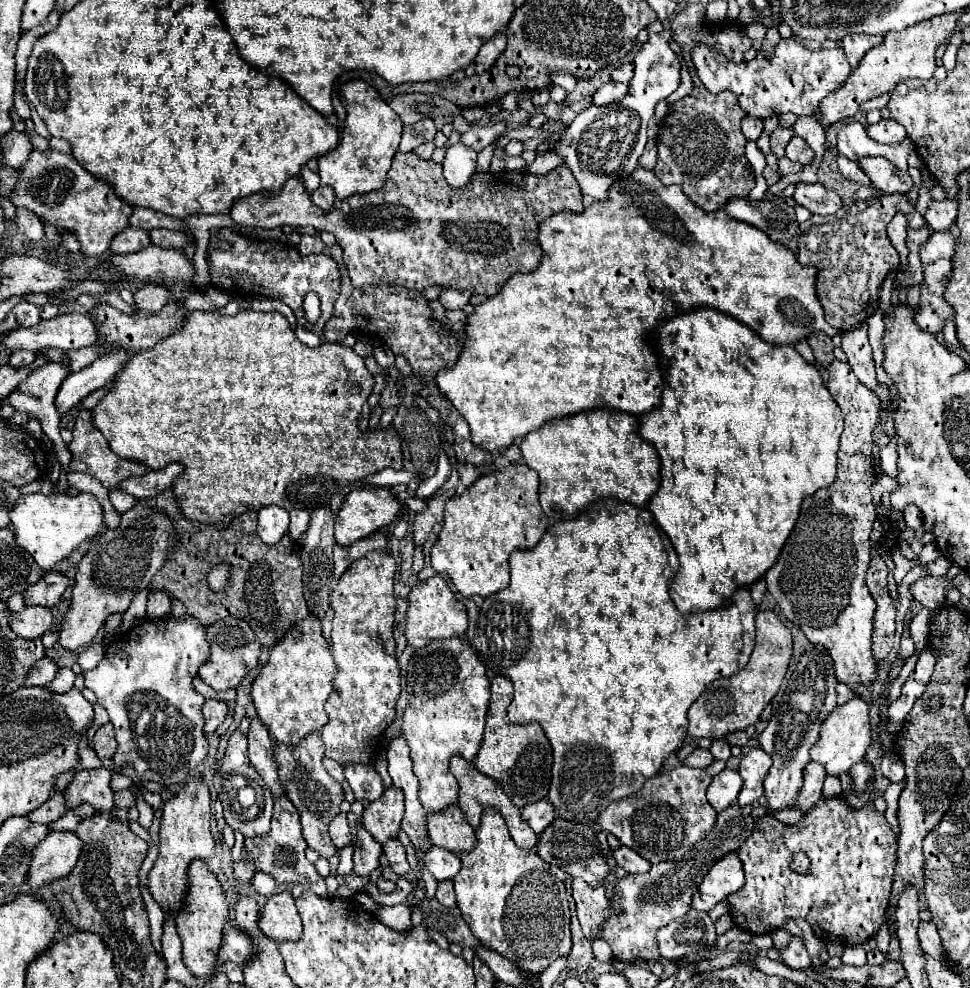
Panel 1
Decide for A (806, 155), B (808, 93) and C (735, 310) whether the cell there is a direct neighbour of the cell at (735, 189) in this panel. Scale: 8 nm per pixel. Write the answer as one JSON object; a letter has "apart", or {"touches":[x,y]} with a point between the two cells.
{"A":"apart","B":{"touches":[722,91]},"C":{"touches":[684,194]}}

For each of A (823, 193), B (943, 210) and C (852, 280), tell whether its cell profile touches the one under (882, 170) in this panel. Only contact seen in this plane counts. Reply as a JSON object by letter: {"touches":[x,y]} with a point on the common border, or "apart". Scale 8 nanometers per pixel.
{"A":"apart","B":"apart","C":{"touches":[895,192]}}

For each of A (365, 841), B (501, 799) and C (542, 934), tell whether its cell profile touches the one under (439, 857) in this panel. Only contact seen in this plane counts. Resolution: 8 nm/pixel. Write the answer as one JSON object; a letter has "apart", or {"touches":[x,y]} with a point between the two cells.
{"A":"apart","B":"apart","C":{"touches":[461,867]}}

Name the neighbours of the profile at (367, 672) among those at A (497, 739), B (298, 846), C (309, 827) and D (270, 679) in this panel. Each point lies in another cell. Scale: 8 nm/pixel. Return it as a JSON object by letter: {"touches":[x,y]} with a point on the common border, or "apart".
{"A":"apart","B":"apart","C":{"touches":[323,743]},"D":{"touches":[331,685]}}

